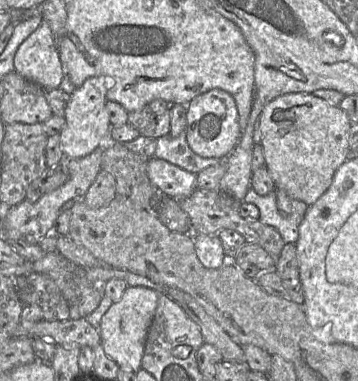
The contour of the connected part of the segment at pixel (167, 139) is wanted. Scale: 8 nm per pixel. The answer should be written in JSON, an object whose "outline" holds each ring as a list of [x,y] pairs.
{"outline":[[[185,130],[178,137],[168,134],[158,138],[154,155],[194,174],[222,161],[219,158],[204,158],[194,153],[188,145]]]}

